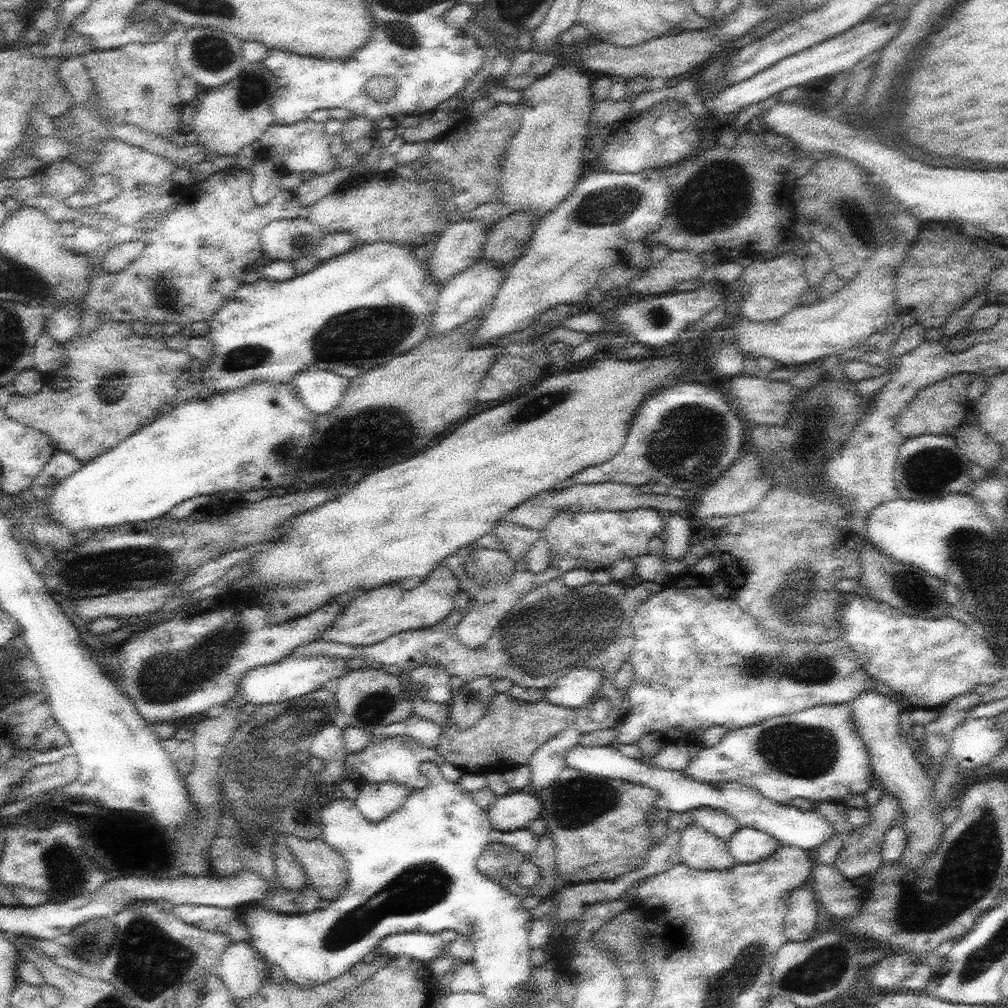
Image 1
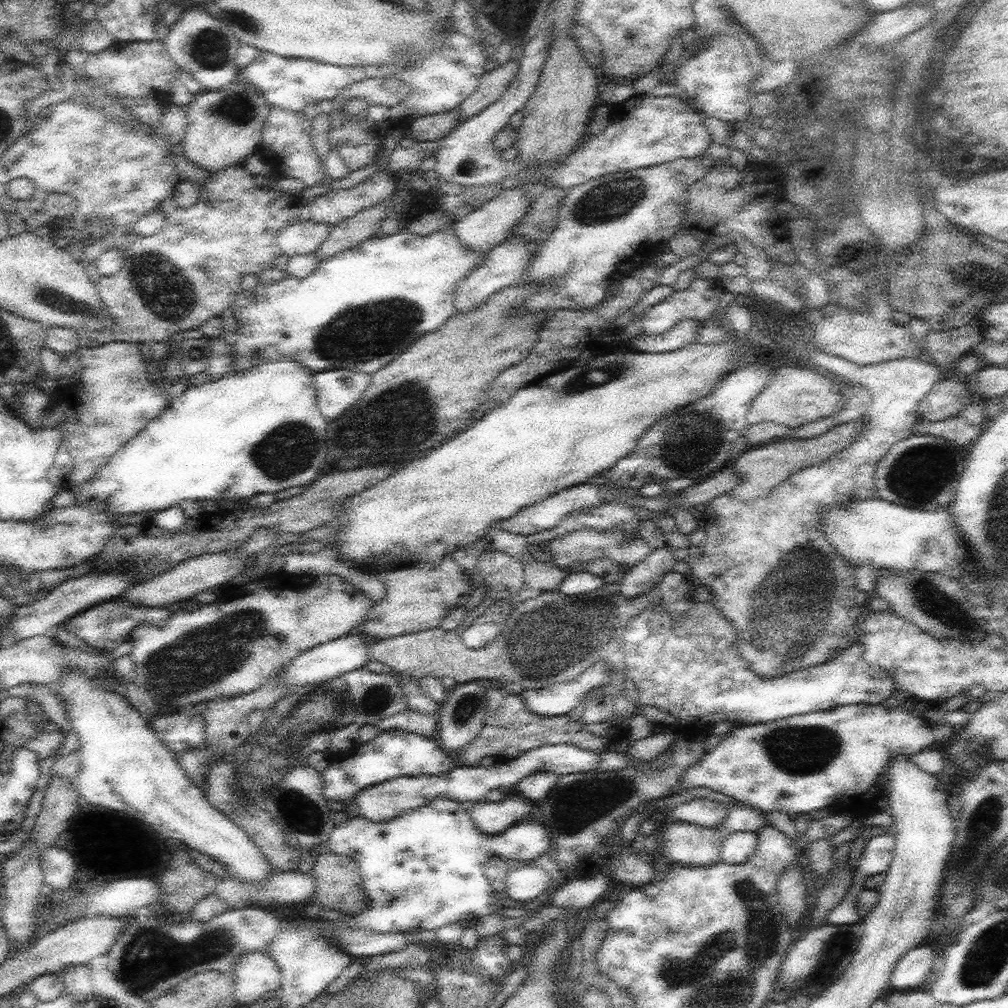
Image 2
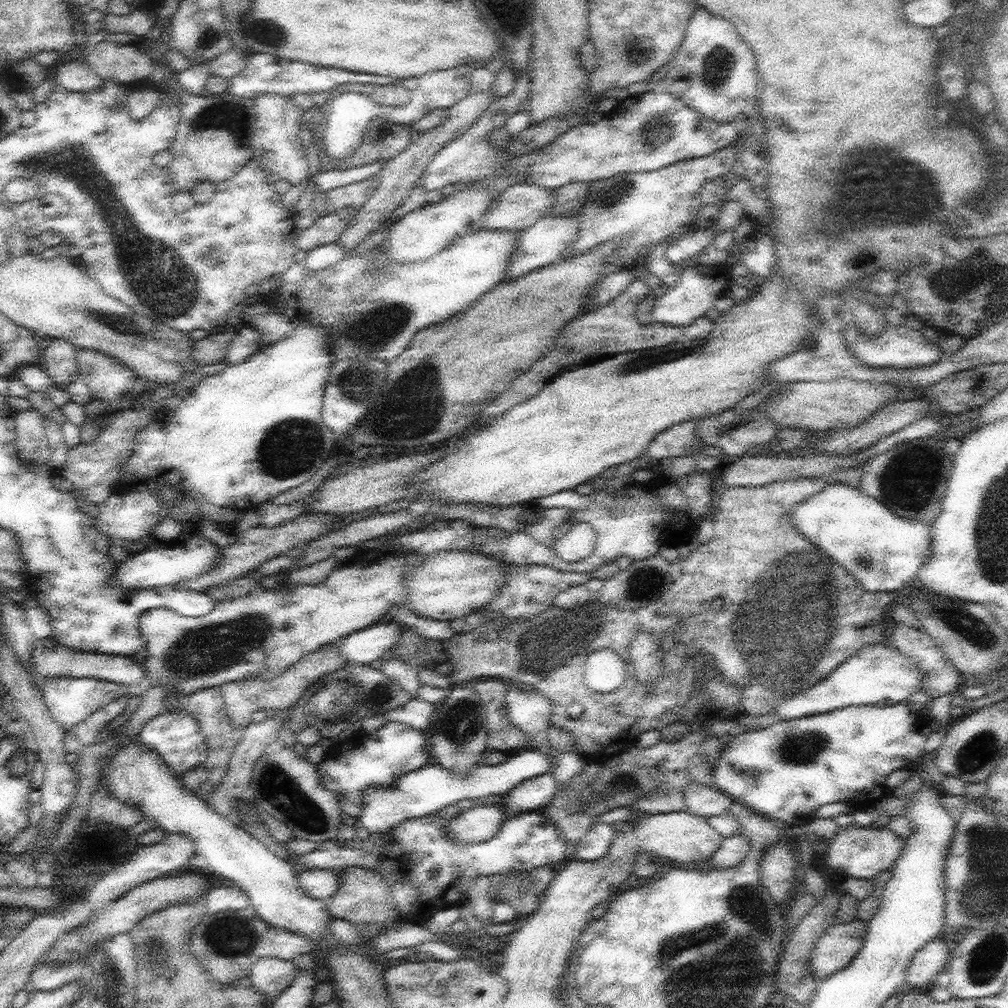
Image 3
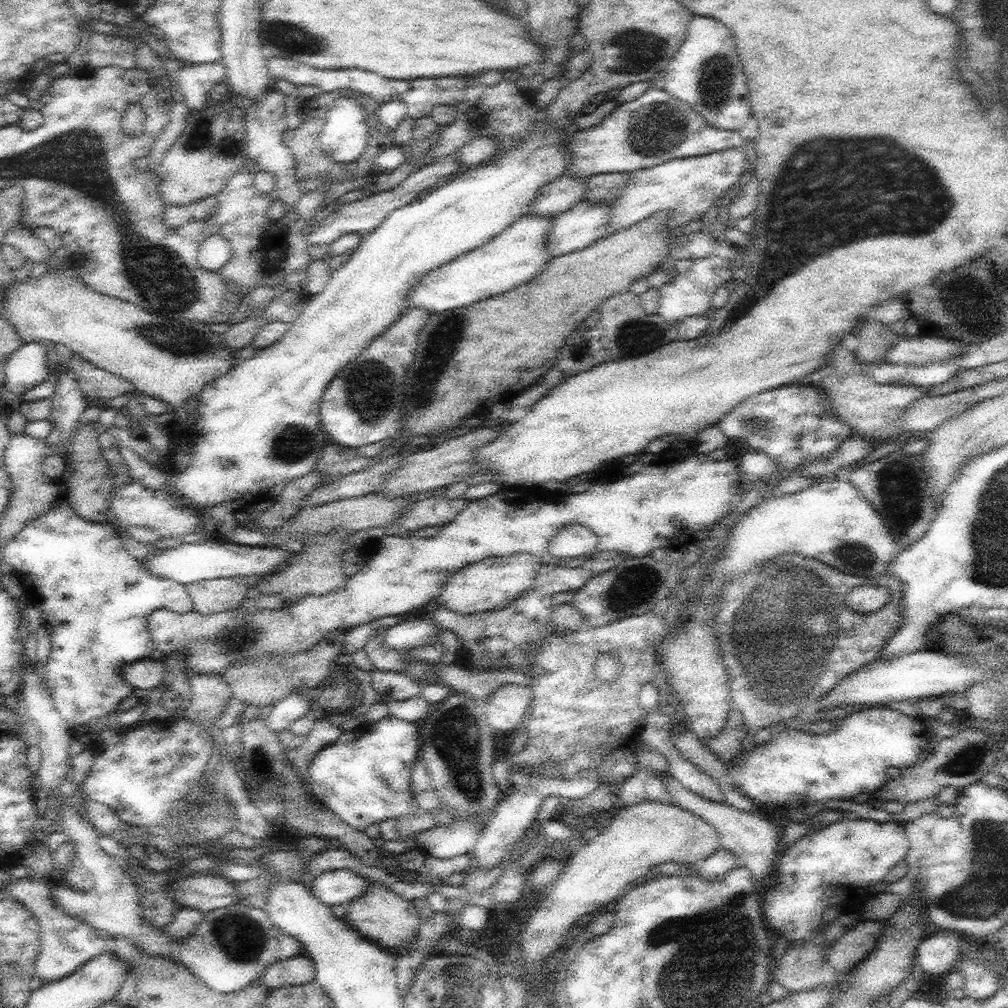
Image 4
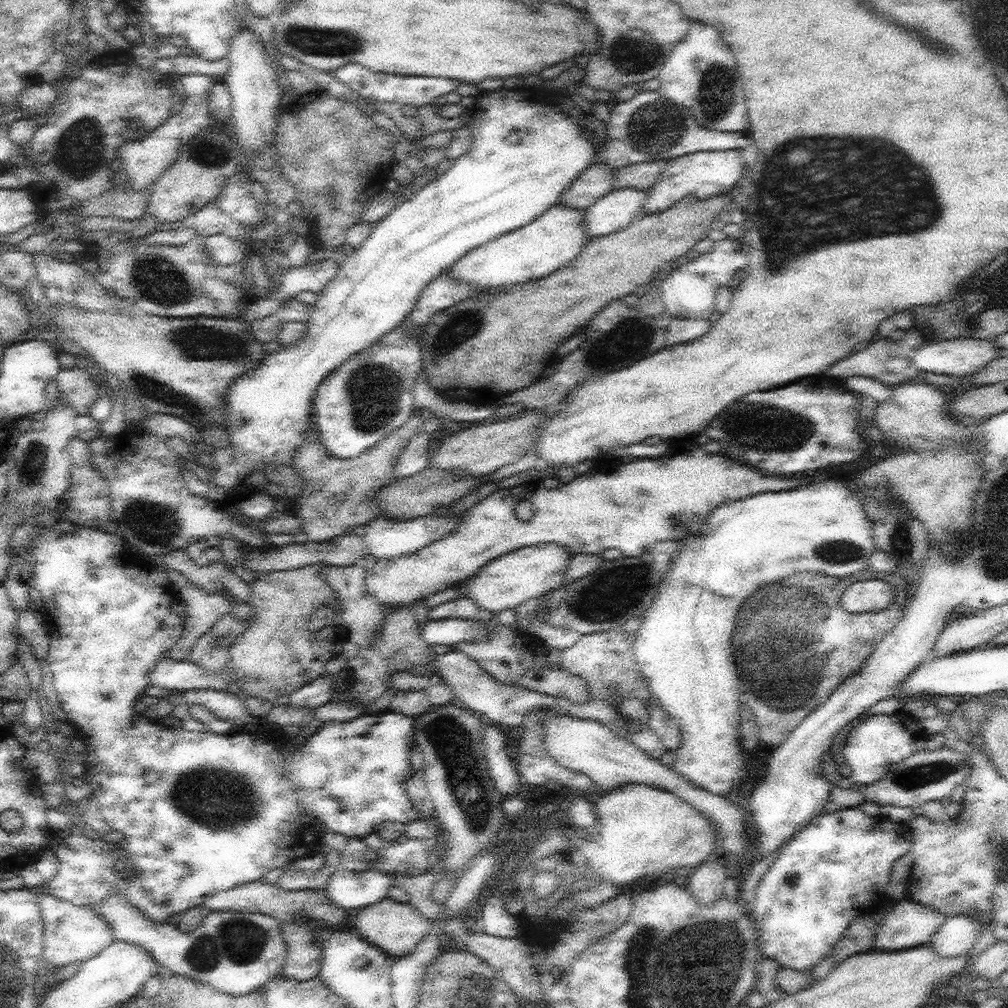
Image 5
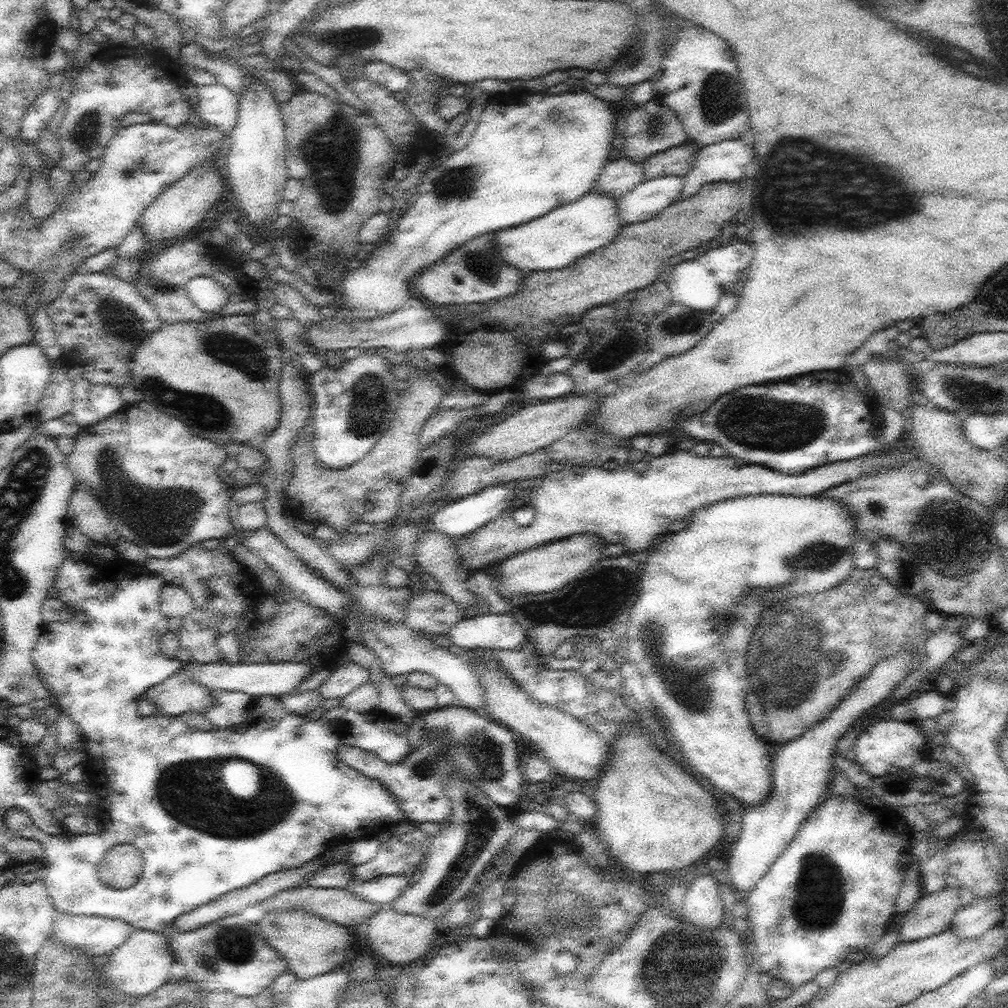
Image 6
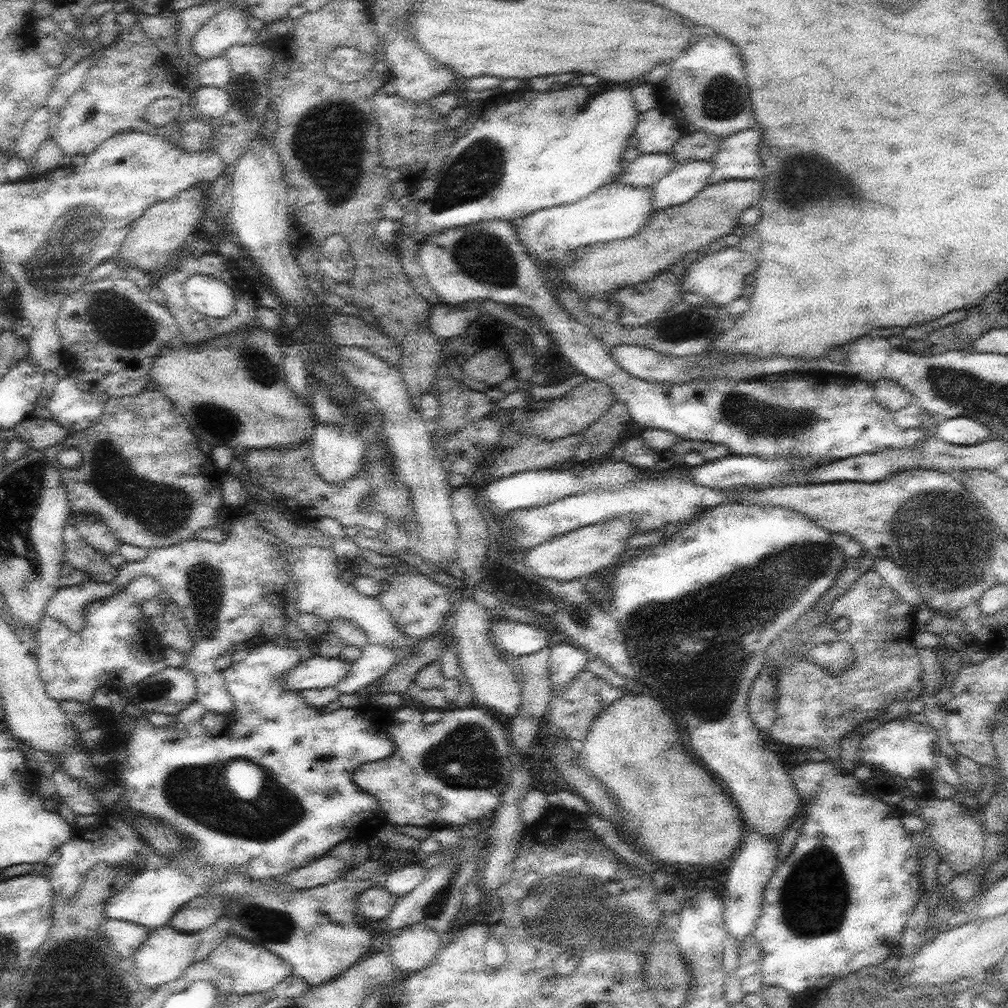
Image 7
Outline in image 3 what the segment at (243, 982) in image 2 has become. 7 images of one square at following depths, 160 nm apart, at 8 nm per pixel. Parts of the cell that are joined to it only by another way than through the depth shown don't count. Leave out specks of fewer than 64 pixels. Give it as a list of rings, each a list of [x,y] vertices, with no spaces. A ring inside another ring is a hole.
[[[266,957],[252,967],[249,977],[253,987],[265,995],[267,1007],[284,993],[298,975],[299,966],[294,961]]]

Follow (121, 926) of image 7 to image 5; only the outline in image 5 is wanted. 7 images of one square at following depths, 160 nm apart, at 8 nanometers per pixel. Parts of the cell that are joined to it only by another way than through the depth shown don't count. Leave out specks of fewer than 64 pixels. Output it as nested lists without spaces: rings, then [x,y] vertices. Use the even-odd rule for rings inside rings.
[[[41,891],[39,894],[41,913],[44,923],[43,964],[50,963],[61,968],[72,962],[81,962],[94,958],[115,941],[109,920],[90,907],[77,907],[71,902],[50,896]]]

